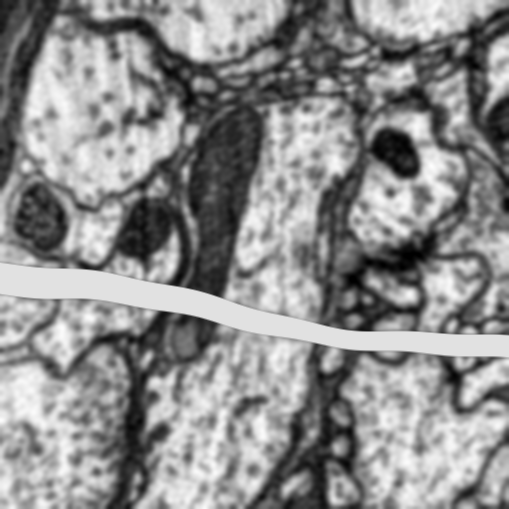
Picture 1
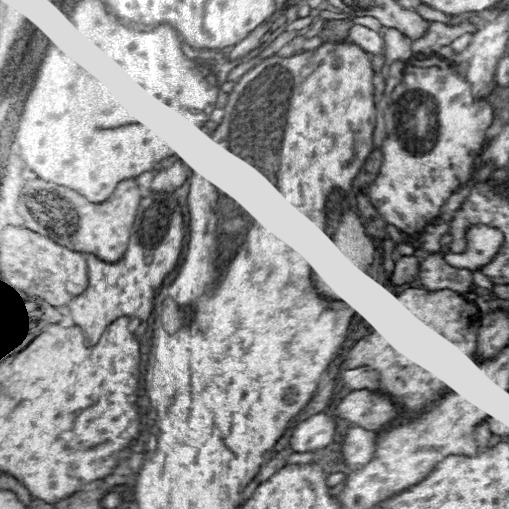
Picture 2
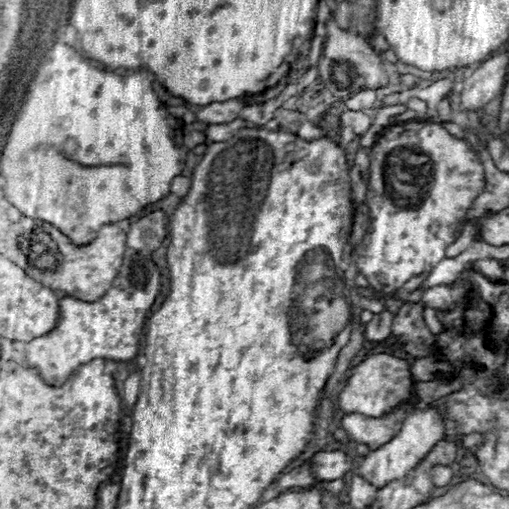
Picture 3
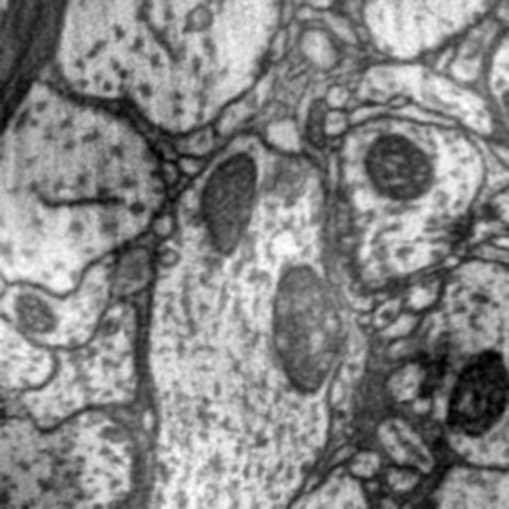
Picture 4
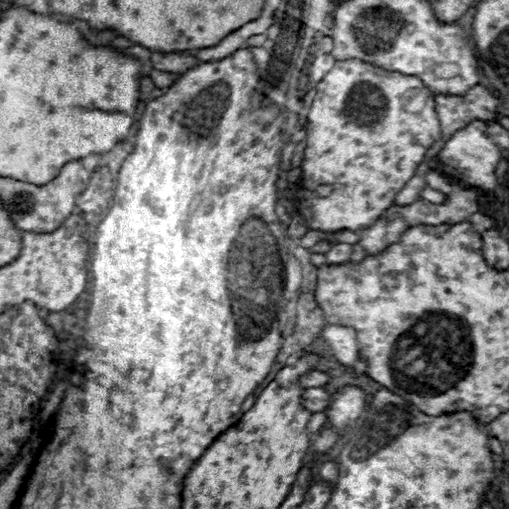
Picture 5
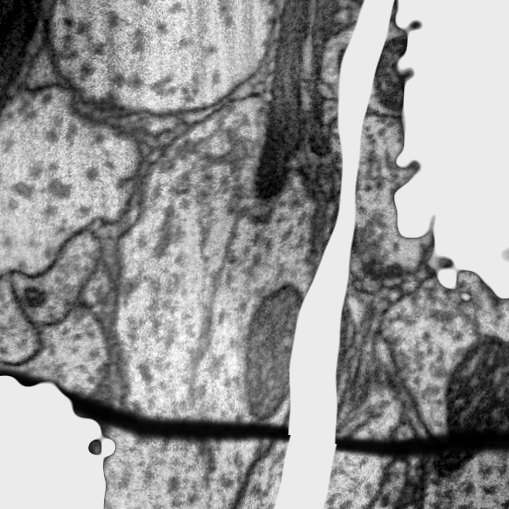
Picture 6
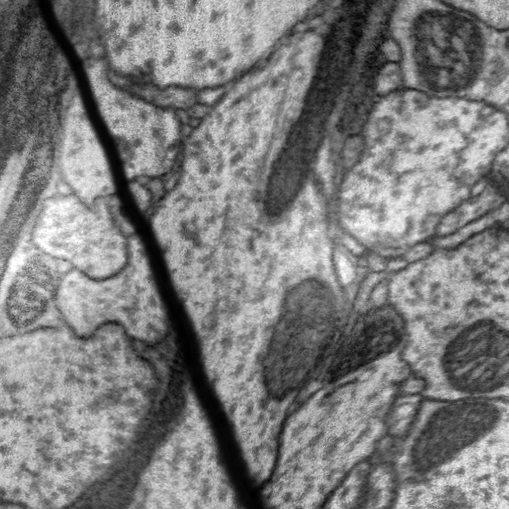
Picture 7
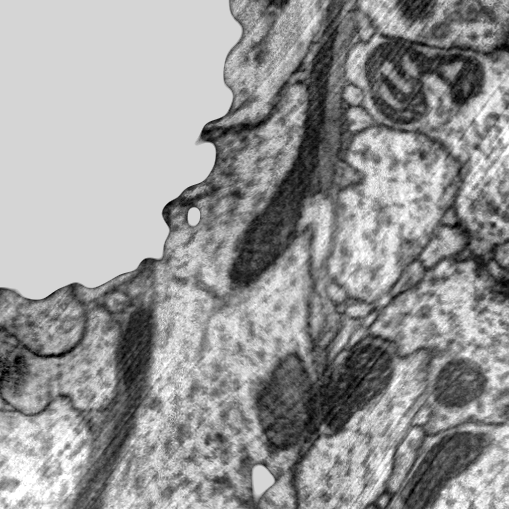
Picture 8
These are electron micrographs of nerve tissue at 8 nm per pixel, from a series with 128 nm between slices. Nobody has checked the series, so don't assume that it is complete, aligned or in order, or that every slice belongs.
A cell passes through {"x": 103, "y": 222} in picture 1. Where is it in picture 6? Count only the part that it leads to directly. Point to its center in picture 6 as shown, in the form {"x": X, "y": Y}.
{"x": 45, "y": 300}

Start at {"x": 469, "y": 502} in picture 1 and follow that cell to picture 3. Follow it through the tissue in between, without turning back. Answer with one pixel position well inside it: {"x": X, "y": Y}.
{"x": 441, "y": 475}

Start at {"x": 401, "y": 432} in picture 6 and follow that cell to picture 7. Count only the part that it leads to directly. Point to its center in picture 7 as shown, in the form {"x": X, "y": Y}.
{"x": 412, "y": 386}

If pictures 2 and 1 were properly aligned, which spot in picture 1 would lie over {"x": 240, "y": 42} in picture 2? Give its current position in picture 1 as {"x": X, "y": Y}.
{"x": 213, "y": 74}

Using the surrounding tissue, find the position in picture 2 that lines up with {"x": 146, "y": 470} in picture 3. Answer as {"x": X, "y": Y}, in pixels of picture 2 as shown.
{"x": 165, "y": 431}

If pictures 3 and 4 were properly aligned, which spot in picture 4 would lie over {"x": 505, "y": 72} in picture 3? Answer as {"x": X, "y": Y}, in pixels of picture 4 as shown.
{"x": 480, "y": 63}

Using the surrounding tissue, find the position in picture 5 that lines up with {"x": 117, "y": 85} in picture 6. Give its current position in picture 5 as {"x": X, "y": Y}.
{"x": 113, "y": 28}

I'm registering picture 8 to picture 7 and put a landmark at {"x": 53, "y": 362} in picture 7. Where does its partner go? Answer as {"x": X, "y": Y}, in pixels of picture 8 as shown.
{"x": 9, "y": 432}

